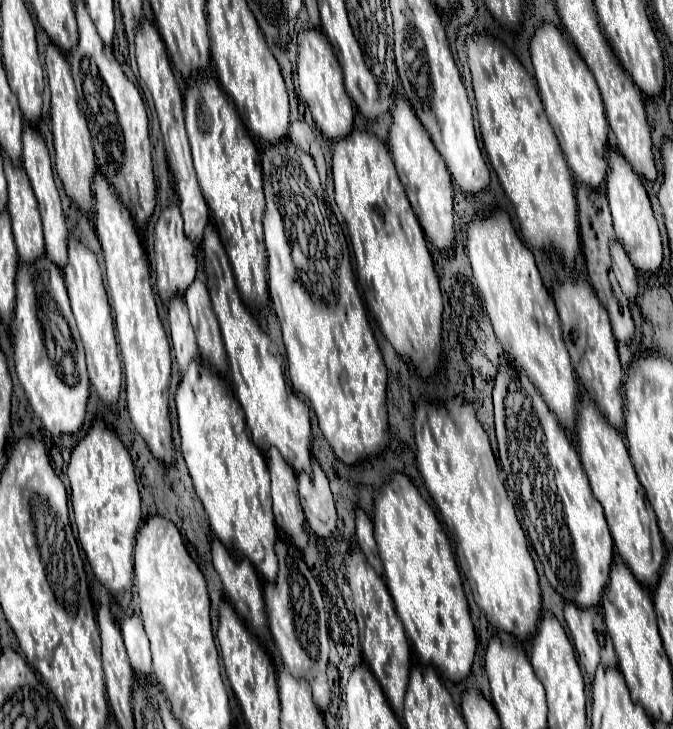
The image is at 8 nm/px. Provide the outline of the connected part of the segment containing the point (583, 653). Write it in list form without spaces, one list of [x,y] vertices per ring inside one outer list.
[[[565,604],[565,622],[569,626],[575,652],[583,664],[589,678],[593,678],[595,668],[599,666],[599,642],[597,642],[597,610],[581,610],[575,604]]]

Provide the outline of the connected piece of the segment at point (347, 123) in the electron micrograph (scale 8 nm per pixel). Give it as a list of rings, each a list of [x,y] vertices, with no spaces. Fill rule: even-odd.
[[[309,28],[299,34],[299,58],[297,58],[297,80],[299,92],[311,110],[315,126],[329,140],[345,138],[353,128],[353,102],[343,88],[343,72],[335,58],[335,52],[325,40],[321,30]]]

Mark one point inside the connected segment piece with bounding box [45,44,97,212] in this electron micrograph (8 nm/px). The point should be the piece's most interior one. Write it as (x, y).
(74, 161)

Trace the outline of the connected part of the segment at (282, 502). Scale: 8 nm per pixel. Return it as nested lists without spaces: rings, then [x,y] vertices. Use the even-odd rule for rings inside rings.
[[[271,448],[267,456],[275,522],[293,540],[293,544],[303,550],[307,546],[307,530],[297,496],[297,474],[289,468],[289,464],[285,464],[285,460],[281,460],[281,454],[277,454],[275,448]]]

